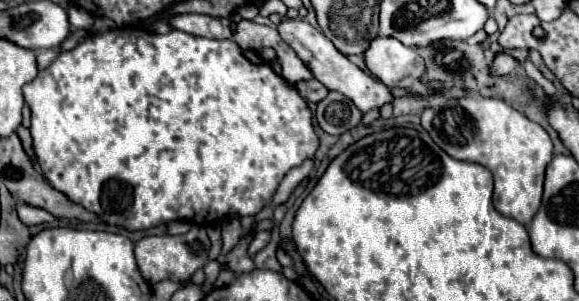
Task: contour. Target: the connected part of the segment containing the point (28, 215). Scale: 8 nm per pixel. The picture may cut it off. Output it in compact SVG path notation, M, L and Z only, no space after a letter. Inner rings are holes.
M18 204L18 218L26 226L36 226L36 224L52 224L54 216L42 208L34 208L28 204Z

